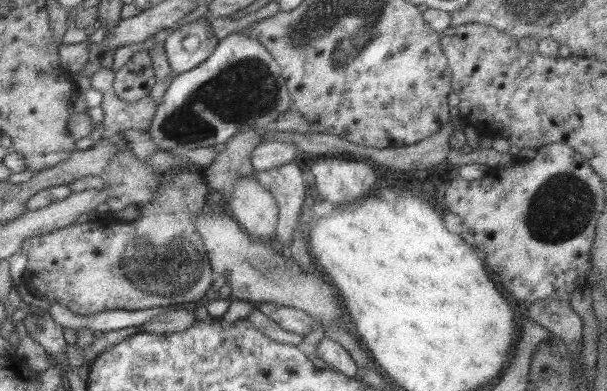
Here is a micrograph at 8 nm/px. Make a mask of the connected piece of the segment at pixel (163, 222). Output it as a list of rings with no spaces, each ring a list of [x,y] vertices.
[[[180,168],[169,173],[161,173],[161,183],[157,185],[157,190],[153,192],[153,201],[151,206],[142,207],[137,219],[122,223],[103,223],[103,221],[87,220],[81,225],[67,225],[66,227],[55,229],[50,233],[45,233],[35,237],[25,239],[20,246],[20,251],[26,254],[27,266],[25,277],[37,277],[37,273],[45,271],[45,295],[50,303],[59,303],[72,313],[79,316],[92,317],[95,313],[108,311],[111,309],[139,310],[151,307],[171,306],[180,303],[196,302],[205,295],[205,292],[211,288],[213,272],[208,263],[207,251],[202,243],[201,237],[196,233],[196,225],[193,223],[195,213],[201,210],[205,203],[205,197],[210,193],[209,187],[204,181],[201,170],[193,171],[187,168]]]

